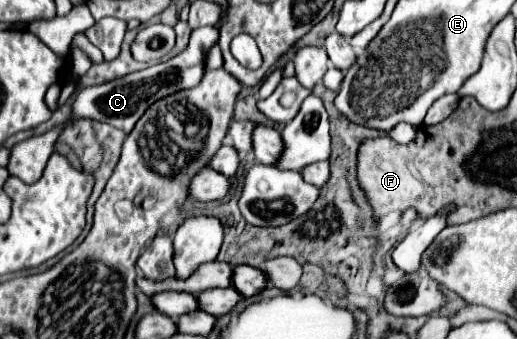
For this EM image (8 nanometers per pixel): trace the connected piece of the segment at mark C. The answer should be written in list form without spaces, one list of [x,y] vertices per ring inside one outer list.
[[[198,27],[190,33],[190,43],[188,47],[178,53],[176,57],[172,57],[166,63],[158,63],[154,67],[136,71],[136,73],[128,73],[124,77],[100,83],[100,85],[88,85],[82,87],[74,101],[72,101],[72,117],[70,121],[76,119],[94,119],[94,121],[102,121],[102,123],[110,123],[118,129],[122,129],[124,133],[132,131],[132,127],[136,125],[136,121],[140,119],[140,115],[156,101],[162,99],[166,95],[172,95],[180,89],[188,89],[194,87],[200,79],[202,79],[202,59],[204,59],[204,47],[210,47],[212,43],[218,41],[218,29],[216,27]]]

